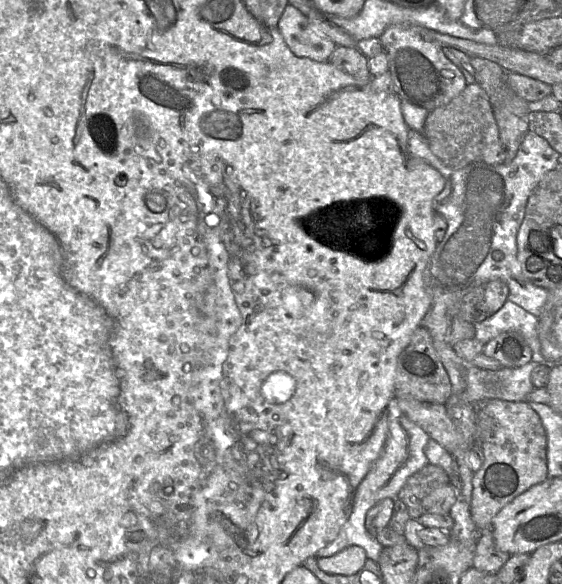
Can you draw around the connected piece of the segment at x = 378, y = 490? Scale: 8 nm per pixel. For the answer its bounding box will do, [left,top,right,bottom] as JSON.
[317,397,430,562]

